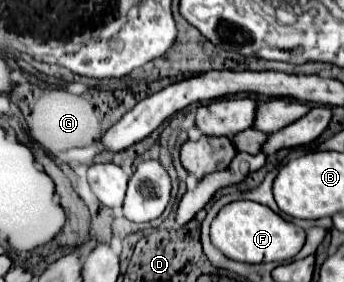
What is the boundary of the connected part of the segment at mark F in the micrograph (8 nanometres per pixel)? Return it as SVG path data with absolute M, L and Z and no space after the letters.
M237 200L223 206L215 216L211 224L211 242L217 250L225 252L225 256L237 262L289 262L303 248L305 232L303 228L275 214L269 206L251 200Z

